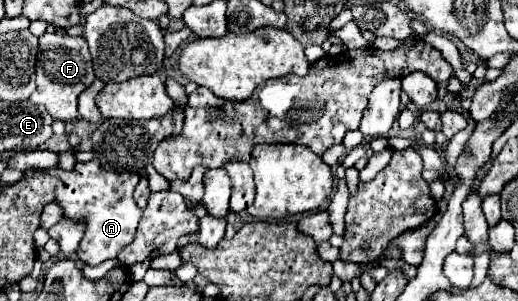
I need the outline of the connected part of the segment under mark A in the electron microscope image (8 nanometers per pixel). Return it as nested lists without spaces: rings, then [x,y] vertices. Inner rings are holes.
[[[97,159],[87,163],[75,163],[73,171],[51,167],[47,169],[47,173],[59,179],[59,185],[55,187],[55,199],[63,209],[63,217],[85,225],[85,235],[77,251],[77,257],[83,263],[99,265],[107,259],[113,259],[123,247],[127,247],[135,239],[135,231],[143,215],[133,199],[133,189],[139,183],[137,173],[105,171]]]

